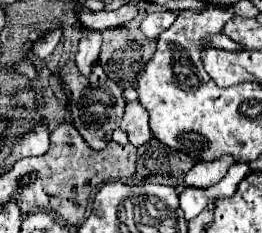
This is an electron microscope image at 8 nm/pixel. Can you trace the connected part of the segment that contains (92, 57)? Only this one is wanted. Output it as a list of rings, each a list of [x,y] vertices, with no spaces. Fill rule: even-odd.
[[[96,30],[84,32],[84,36],[80,40],[78,54],[76,54],[76,66],[82,76],[92,74],[92,66],[94,66],[94,62],[98,62],[98,56],[100,56],[100,44],[102,44],[100,32],[96,32]]]

